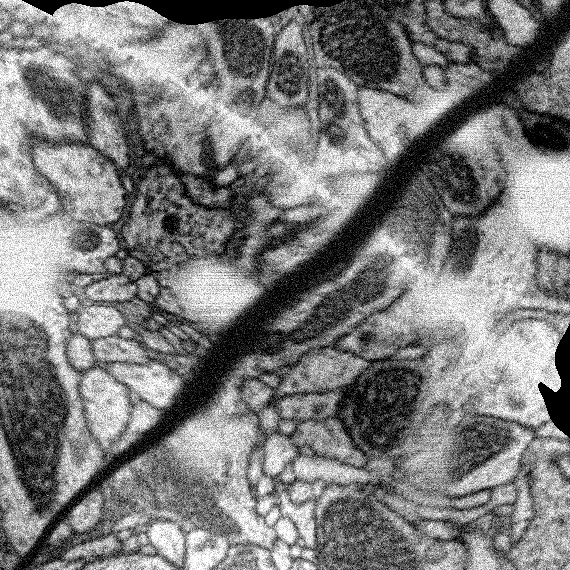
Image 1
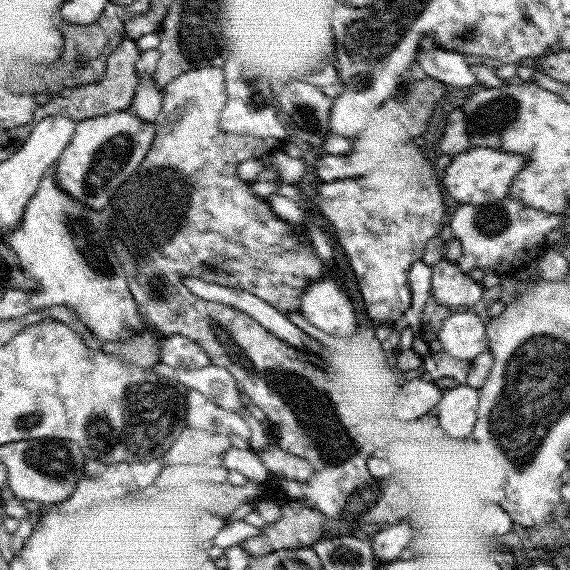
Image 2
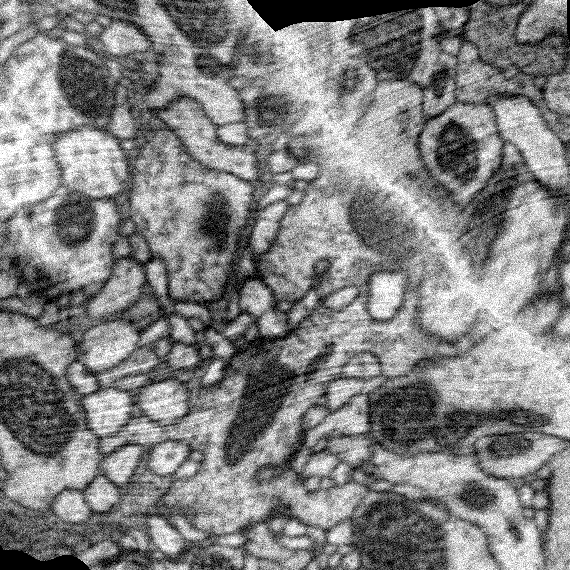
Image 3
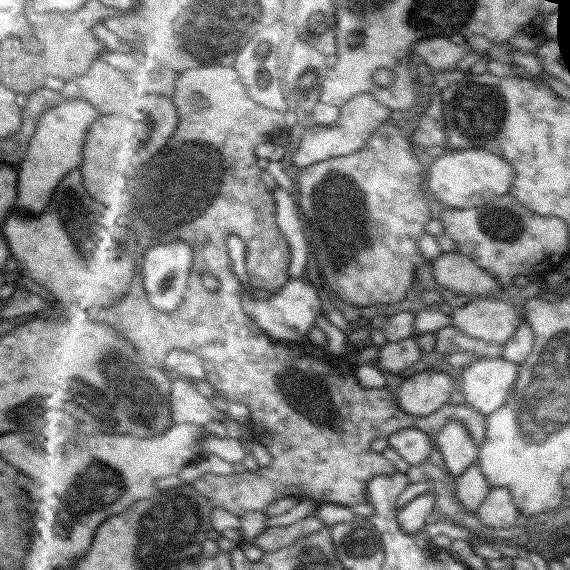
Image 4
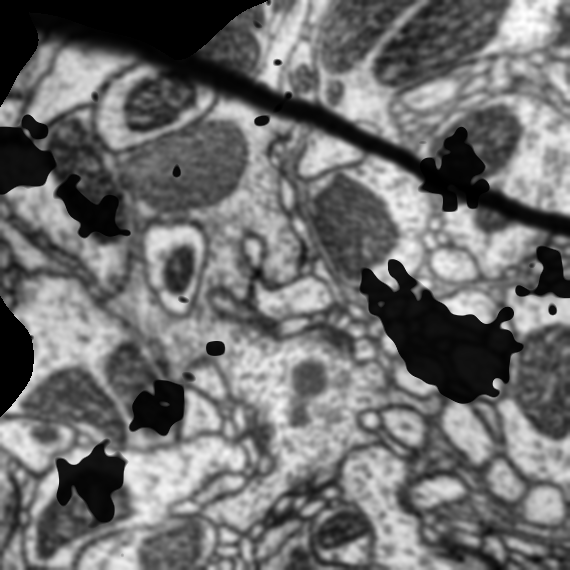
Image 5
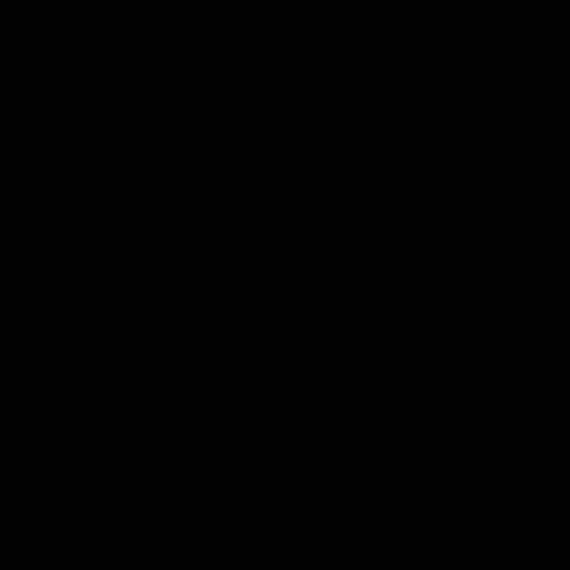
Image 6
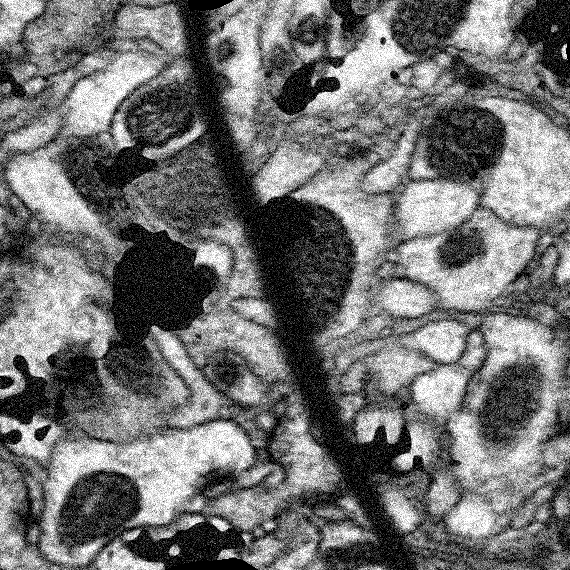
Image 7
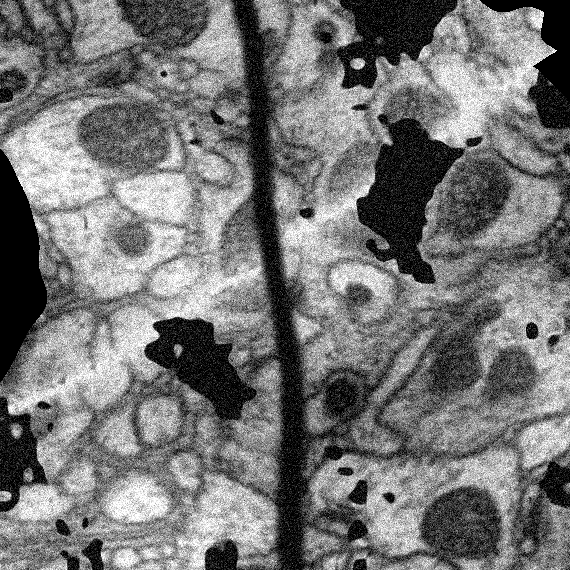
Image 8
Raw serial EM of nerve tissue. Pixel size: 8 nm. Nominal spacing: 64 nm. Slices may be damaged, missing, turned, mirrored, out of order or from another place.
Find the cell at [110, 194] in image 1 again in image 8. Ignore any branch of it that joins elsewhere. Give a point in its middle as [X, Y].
[163, 198]

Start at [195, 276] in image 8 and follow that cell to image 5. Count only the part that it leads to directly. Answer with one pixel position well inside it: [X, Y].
[450, 265]

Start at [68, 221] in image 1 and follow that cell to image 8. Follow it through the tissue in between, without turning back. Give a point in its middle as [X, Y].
[111, 252]

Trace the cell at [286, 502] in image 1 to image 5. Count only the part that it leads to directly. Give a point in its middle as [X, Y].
[227, 537]

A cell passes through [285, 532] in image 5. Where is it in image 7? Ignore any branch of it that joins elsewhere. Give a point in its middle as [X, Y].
[262, 553]

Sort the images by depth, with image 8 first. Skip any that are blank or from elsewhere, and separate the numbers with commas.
8, 7, 5, 4, 3, 2, 1

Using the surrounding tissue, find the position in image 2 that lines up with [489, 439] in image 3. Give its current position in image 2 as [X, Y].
[64, 446]

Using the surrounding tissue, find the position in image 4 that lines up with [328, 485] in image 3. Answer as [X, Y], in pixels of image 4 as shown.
[235, 472]

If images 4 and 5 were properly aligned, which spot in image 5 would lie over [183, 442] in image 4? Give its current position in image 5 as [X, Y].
[197, 461]

